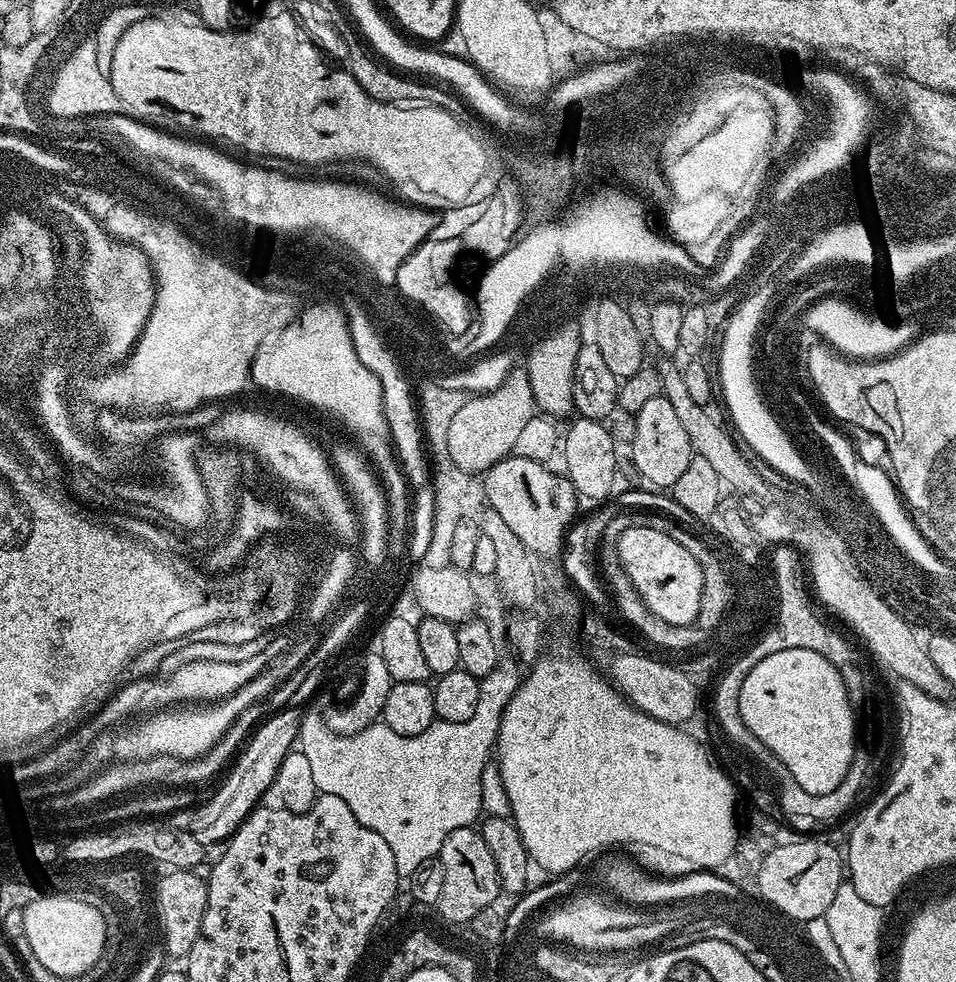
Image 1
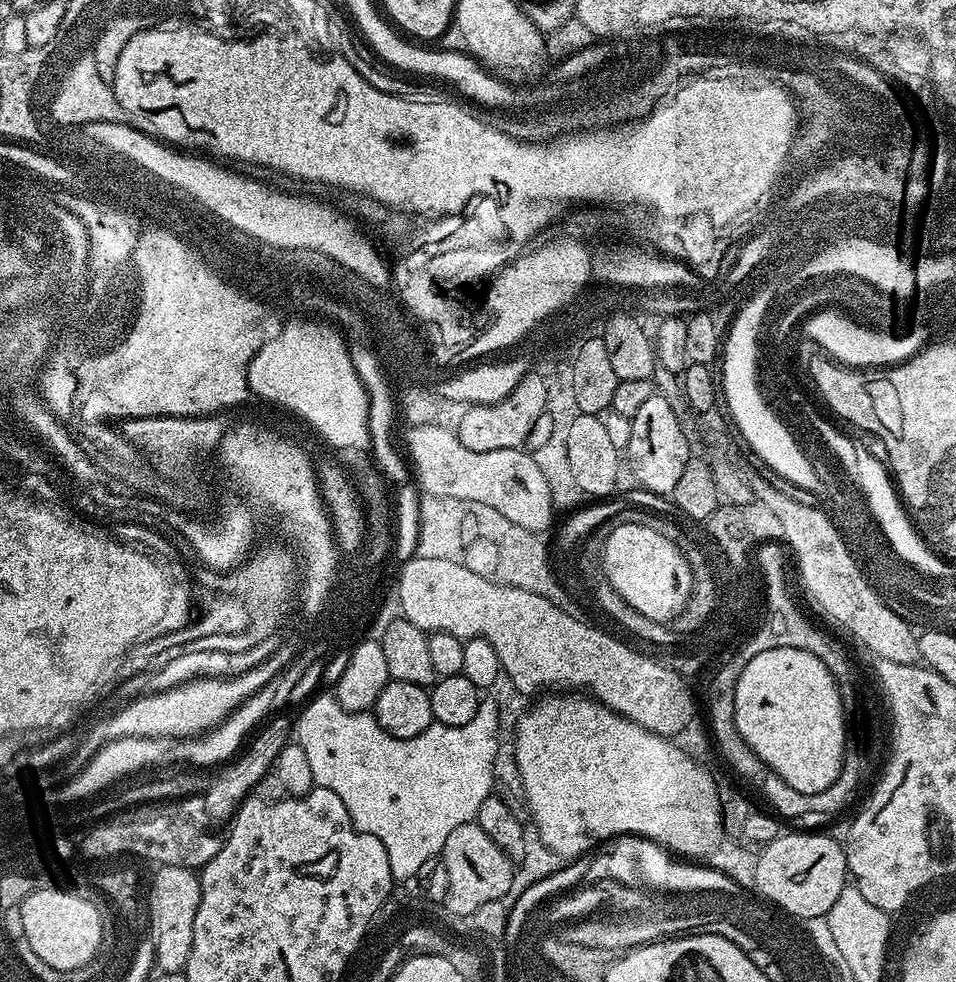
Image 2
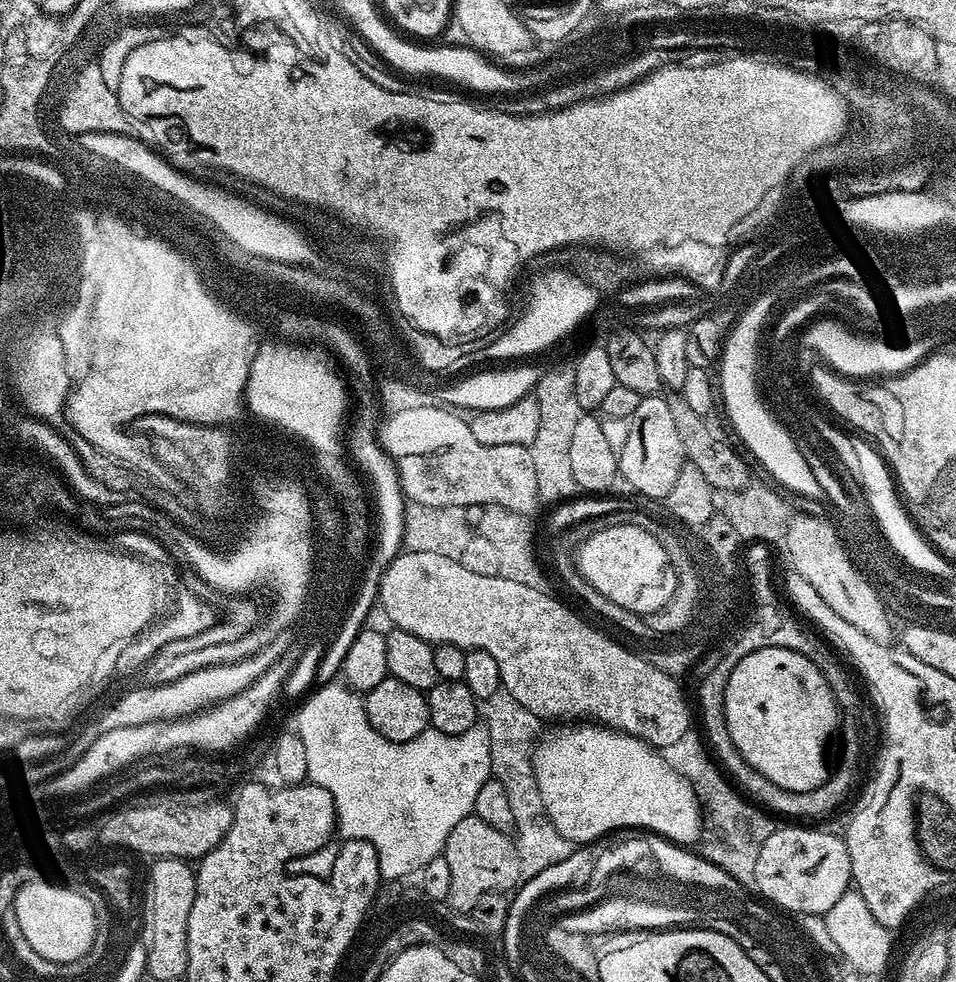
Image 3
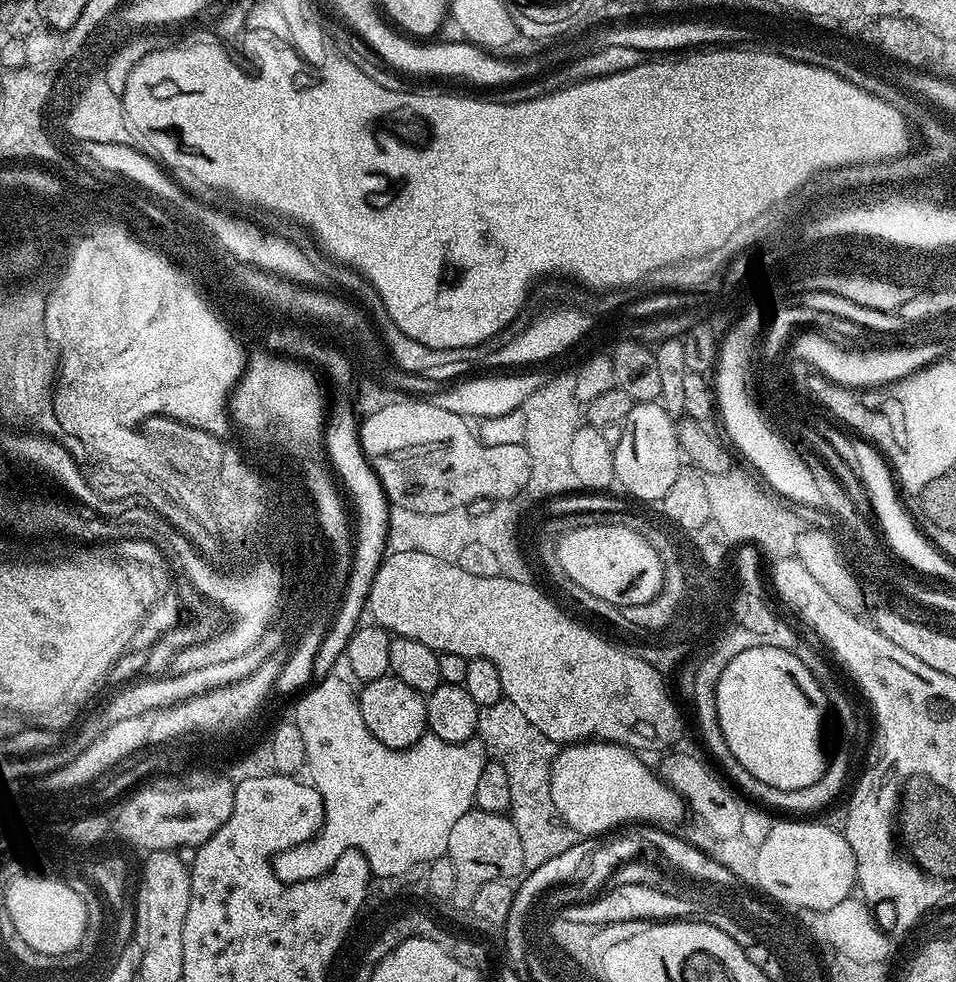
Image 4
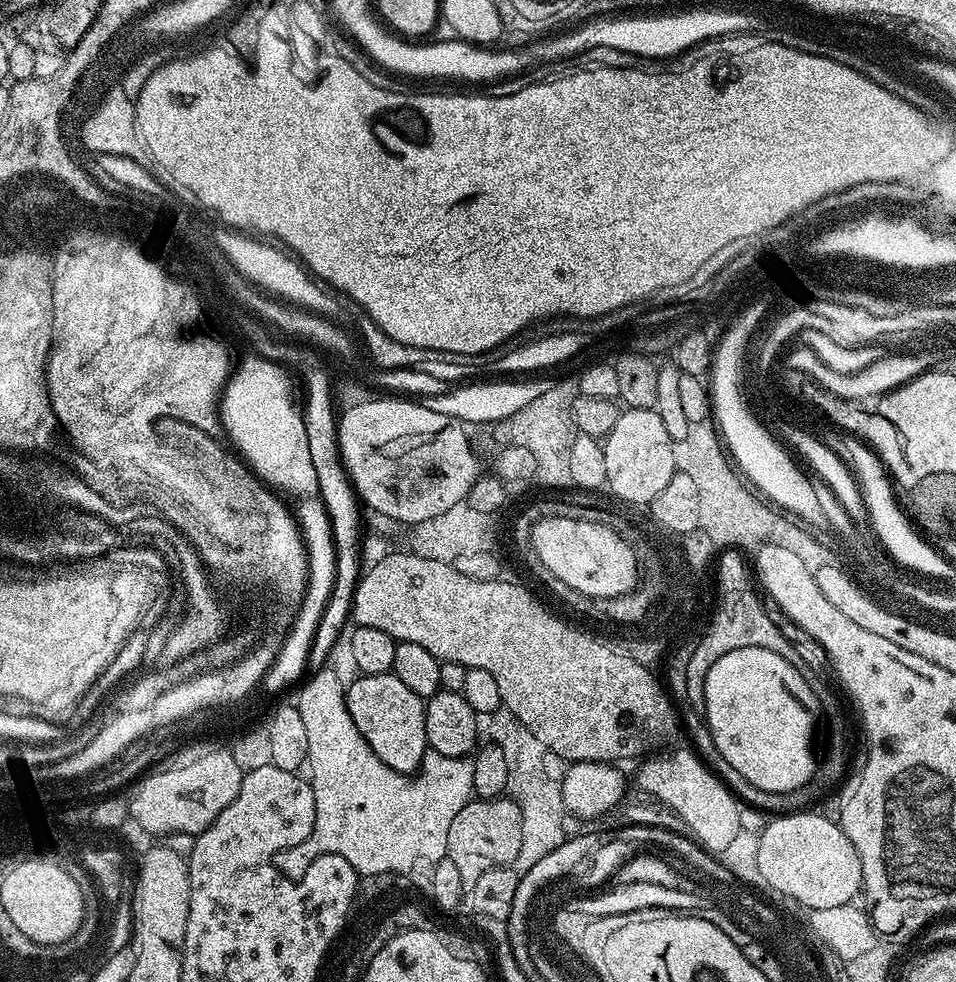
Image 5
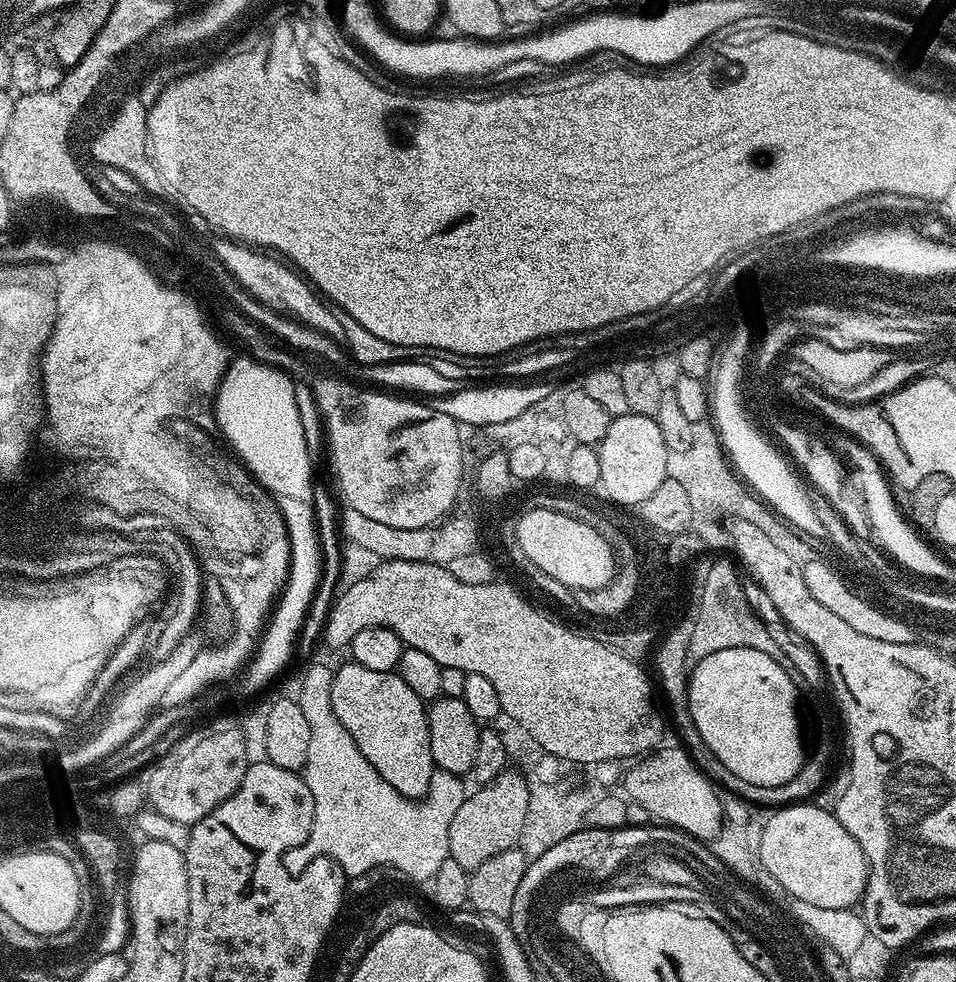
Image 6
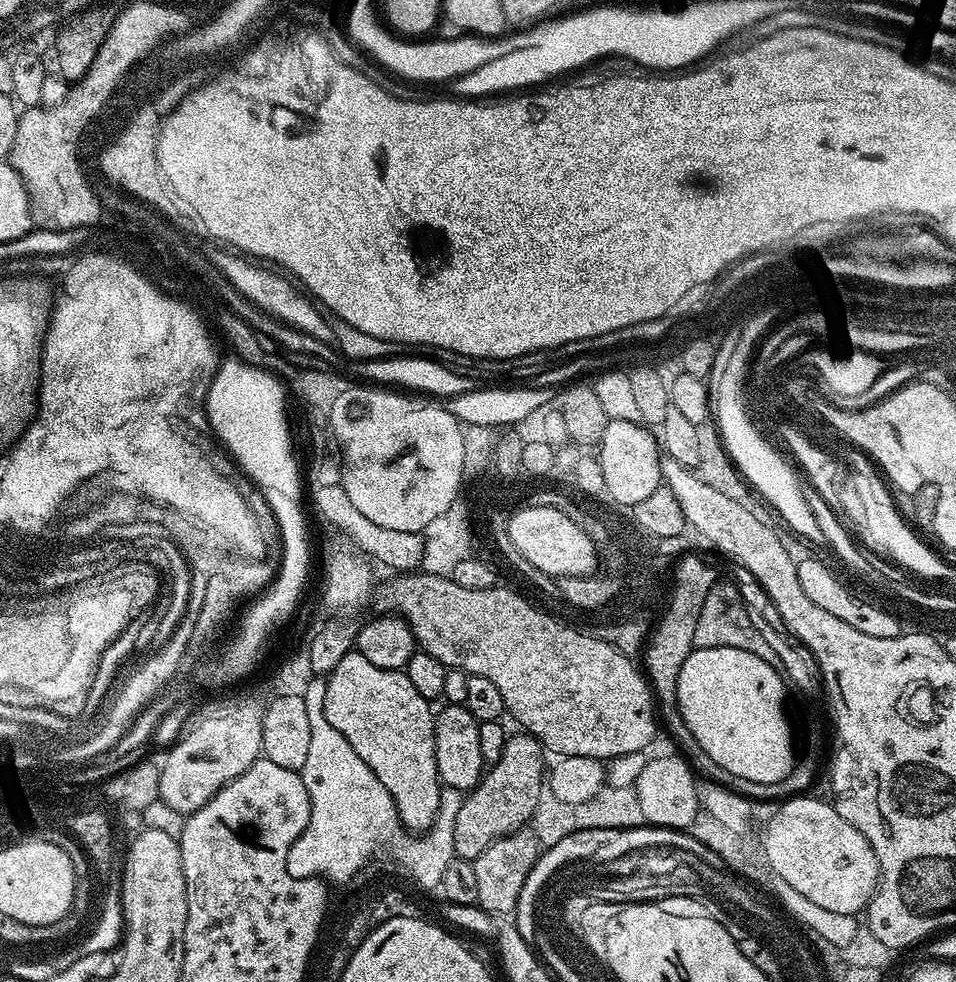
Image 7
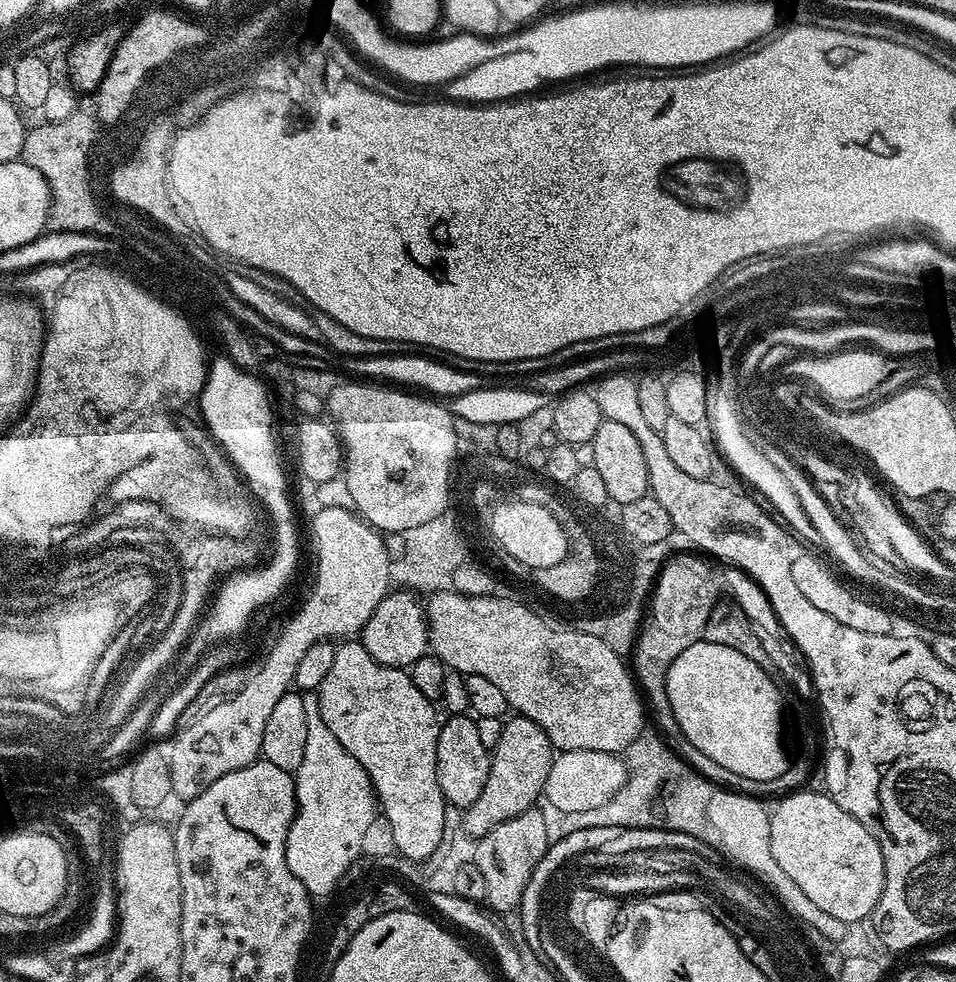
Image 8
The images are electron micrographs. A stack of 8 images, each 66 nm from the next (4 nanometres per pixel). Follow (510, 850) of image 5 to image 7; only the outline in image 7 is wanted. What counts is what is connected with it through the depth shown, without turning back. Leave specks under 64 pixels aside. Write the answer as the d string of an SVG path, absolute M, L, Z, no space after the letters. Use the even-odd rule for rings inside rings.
M520 730L517 733L517 736L509 735L505 739L498 762L494 762L480 777L480 783L461 799L458 818L454 818L454 850L461 860L476 860L478 854L486 850L486 846L525 827L535 814L535 808L542 802L540 791L544 792L546 788L546 764L544 766L544 760L540 755L545 755L546 749L527 732Z

